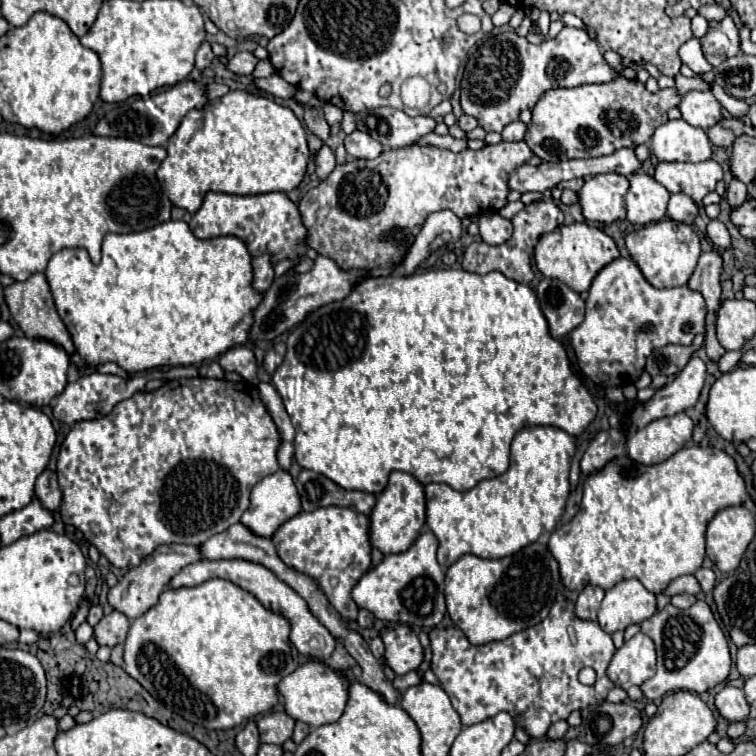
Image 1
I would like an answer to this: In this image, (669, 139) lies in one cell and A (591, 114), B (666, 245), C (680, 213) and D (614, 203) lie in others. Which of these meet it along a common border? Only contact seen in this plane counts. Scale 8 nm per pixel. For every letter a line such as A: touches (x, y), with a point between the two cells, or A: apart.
A: touches (655, 129)
B: apart
C: apart
D: apart

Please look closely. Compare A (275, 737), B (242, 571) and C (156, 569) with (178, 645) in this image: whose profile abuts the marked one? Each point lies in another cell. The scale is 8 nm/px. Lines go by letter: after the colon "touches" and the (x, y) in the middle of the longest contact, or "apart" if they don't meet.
A: touches (265, 713)
B: touches (256, 599)
C: touches (150, 607)

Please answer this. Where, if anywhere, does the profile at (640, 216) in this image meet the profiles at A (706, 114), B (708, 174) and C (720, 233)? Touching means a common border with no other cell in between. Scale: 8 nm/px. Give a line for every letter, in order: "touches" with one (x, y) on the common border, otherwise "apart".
A: apart
B: touches (661, 184)
C: apart

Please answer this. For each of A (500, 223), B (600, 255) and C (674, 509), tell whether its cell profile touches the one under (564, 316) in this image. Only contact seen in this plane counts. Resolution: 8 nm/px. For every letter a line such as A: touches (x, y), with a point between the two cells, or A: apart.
A: apart
B: touches (563, 282)
C: apart

